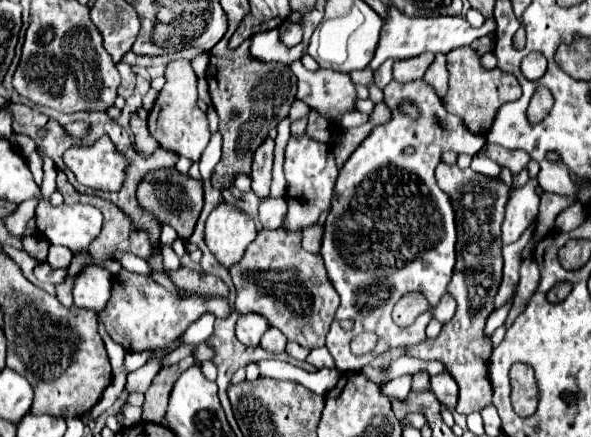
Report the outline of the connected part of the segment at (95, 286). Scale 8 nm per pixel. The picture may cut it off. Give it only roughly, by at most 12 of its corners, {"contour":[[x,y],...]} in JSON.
{"contour":[[84,264],[74,282],[74,304],[100,312],[112,278],[100,264]]}

